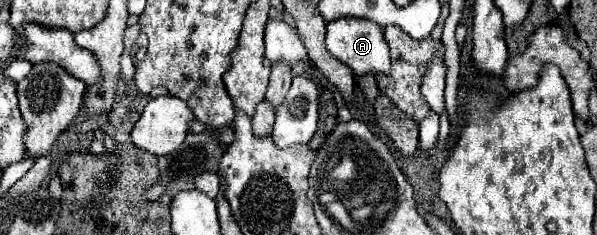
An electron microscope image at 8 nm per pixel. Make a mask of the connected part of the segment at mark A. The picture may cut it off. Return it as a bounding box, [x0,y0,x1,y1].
[326,19,390,75]

